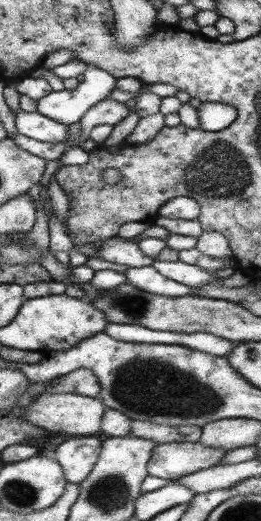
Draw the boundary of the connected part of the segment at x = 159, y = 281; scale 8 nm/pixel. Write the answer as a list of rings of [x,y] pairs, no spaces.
[[[152,265],[127,268],[122,274],[125,276],[127,284],[157,296],[183,297],[193,295],[191,291],[195,291],[191,287],[185,287],[171,279],[165,279],[165,276],[159,275]]]

